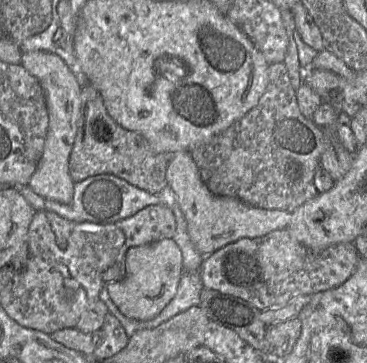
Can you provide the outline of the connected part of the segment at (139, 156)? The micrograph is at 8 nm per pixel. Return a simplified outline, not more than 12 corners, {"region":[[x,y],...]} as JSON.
{"region":[[85,83],[74,183],[112,174],[162,194],[172,154],[117,124]]}

